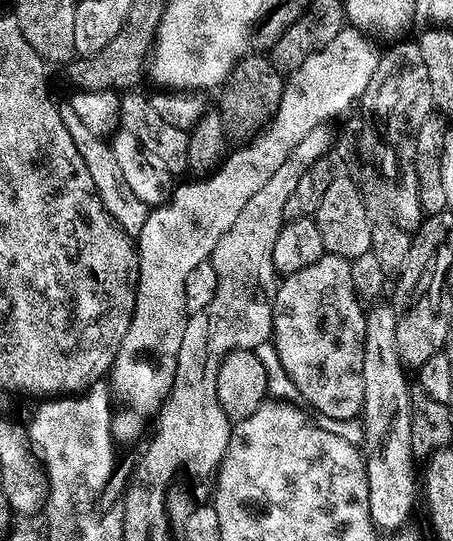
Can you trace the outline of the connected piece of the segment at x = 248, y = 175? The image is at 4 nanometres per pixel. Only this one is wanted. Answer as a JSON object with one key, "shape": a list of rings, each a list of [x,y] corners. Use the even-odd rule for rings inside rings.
{"shape":[[[345,27],[342,31],[338,31],[338,35],[334,35],[334,39],[330,39],[330,43],[326,43],[326,47],[322,47],[317,53],[310,55],[306,59],[306,63],[302,63],[302,67],[298,67],[293,73],[287,74],[284,82],[284,90],[282,91],[282,99],[278,103],[278,111],[273,115],[271,121],[265,125],[264,131],[259,137],[252,138],[252,140],[247,142],[243,147],[233,148],[228,156],[224,158],[224,162],[222,162],[219,169],[217,169],[215,173],[212,173],[211,176],[192,179],[192,182],[190,182],[189,185],[180,186],[179,184],[173,190],[172,198],[168,201],[167,205],[157,205],[151,212],[149,212],[146,223],[142,223],[142,231],[138,234],[138,248],[140,250],[140,281],[136,285],[136,310],[132,316],[130,331],[126,331],[126,339],[122,339],[122,347],[116,356],[120,361],[120,369],[132,369],[132,373],[120,373],[120,377],[128,377],[128,381],[132,381],[132,385],[140,385],[140,397],[147,397],[148,402],[157,401],[156,397],[164,399],[169,391],[169,385],[173,378],[173,366],[176,363],[176,352],[179,349],[179,344],[182,343],[186,318],[189,316],[189,311],[186,307],[184,284],[190,275],[190,271],[194,271],[194,267],[198,267],[198,263],[202,263],[211,258],[212,252],[215,249],[215,244],[218,243],[220,237],[226,233],[231,224],[234,223],[234,219],[238,218],[238,213],[242,211],[244,204],[249,201],[250,197],[253,196],[276,171],[278,171],[282,166],[282,163],[286,161],[288,153],[294,151],[294,142],[302,140],[307,133],[321,123],[335,118],[336,116],[333,112],[333,106],[344,106],[344,101],[348,101],[348,97],[354,98],[355,102],[361,100],[363,93],[372,81],[372,76],[375,75],[376,69],[380,68],[382,64],[381,54],[376,54],[374,48],[376,47],[369,41],[369,38],[358,32],[357,29]],[[156,363],[161,363],[161,370],[157,369]]]}

